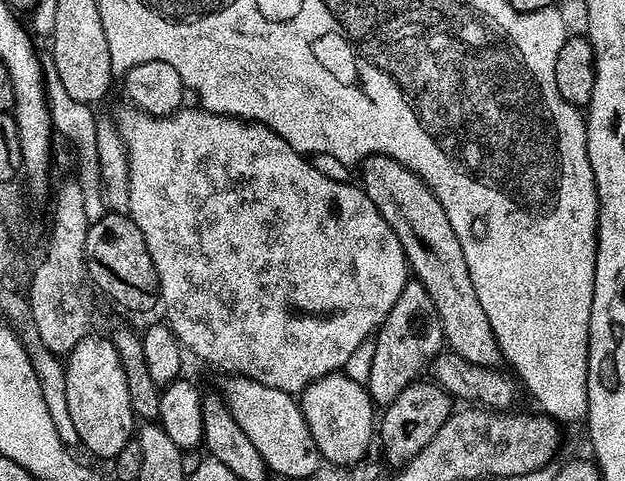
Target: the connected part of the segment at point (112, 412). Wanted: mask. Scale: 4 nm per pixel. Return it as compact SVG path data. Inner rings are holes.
M90 335L68 354L64 367L67 407L71 410L75 431L79 431L81 445L97 457L116 459L135 433L135 414L131 407L131 395L127 395L127 375L123 375L123 363L119 363L119 351L115 351L108 336Z

